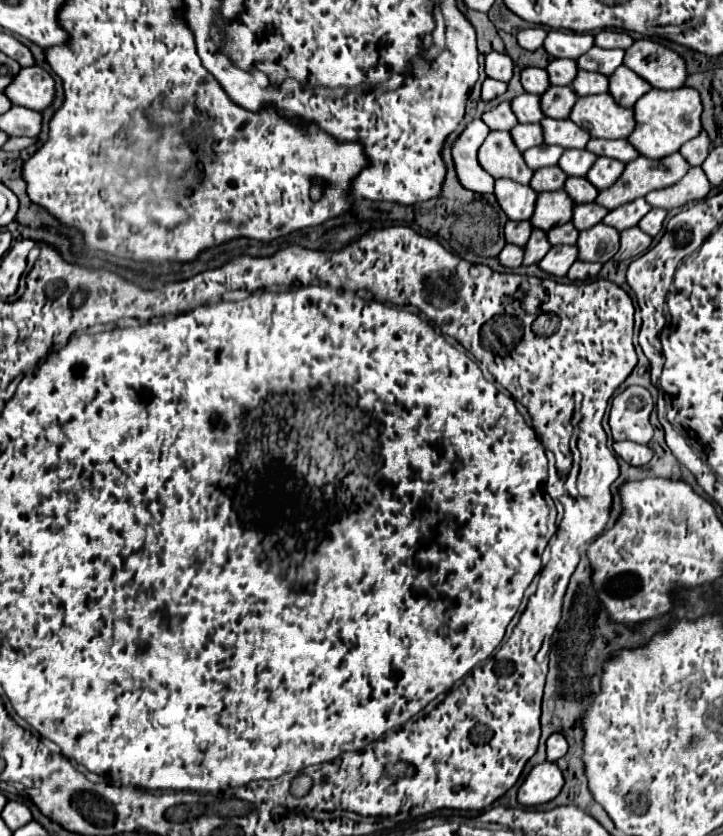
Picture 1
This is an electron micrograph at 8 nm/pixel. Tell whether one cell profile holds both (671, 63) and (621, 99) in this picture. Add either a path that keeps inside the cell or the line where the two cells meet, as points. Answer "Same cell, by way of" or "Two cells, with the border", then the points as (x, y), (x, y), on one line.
Two cells, with the border (623, 65), (633, 70), (633, 72), (635, 72), (635, 74), (638, 74), (641, 78), (643, 78), (644, 81), (647, 81), (652, 86), (652, 88)

